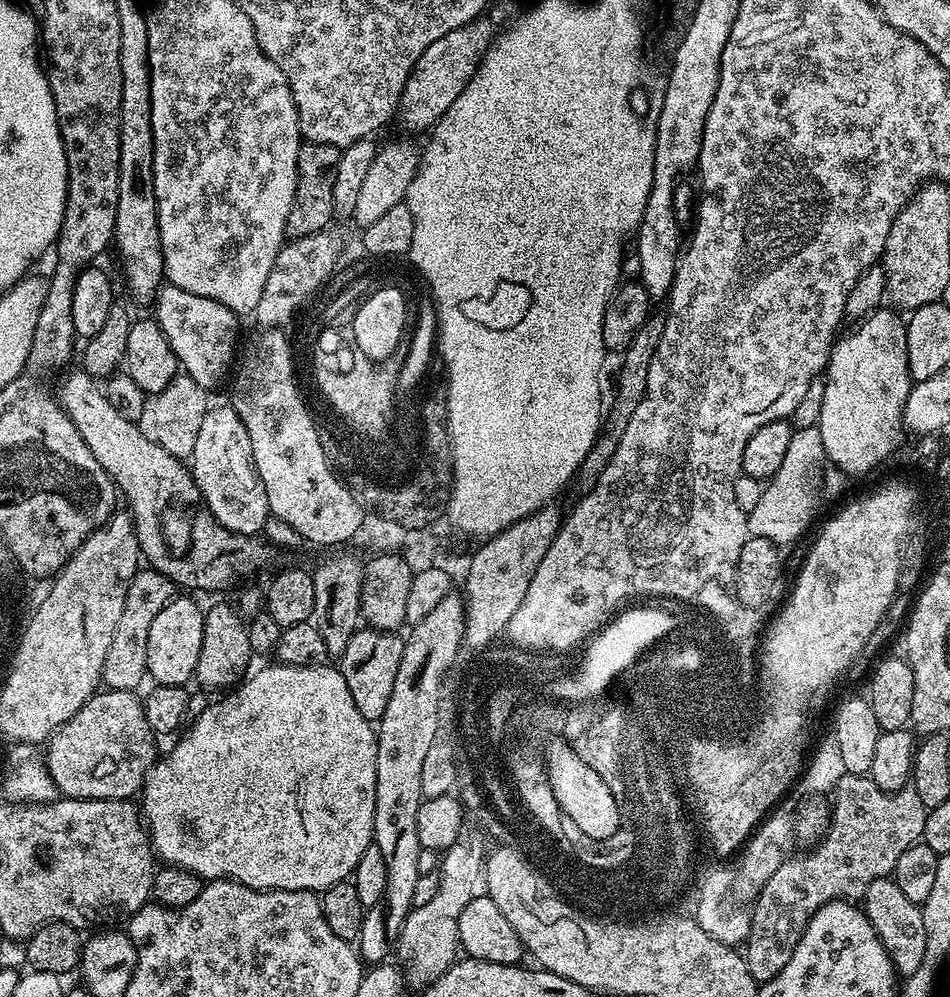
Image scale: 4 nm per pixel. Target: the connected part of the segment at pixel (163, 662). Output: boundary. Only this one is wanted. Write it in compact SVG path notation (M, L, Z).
M188 594L177 595L150 626L144 660L148 664L147 675L151 679L153 676L156 684L184 686L188 679L191 681L195 677L199 651L202 650L204 612L191 598Z

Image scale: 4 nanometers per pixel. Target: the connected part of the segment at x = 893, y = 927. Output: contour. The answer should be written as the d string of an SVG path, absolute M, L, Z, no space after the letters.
M886 876L866 886L862 907L882 946L886 946L897 973L904 978L914 975L926 958L926 922L923 907L910 902L910 898L906 898L906 894L898 890L895 880Z

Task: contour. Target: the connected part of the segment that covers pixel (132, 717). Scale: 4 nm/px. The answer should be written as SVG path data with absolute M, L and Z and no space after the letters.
M126 690L97 691L84 703L82 710L70 718L70 722L48 737L46 767L61 797L70 800L132 800L143 789L148 771L158 759L158 737L150 730L150 722L146 722L143 699L136 695L135 691Z

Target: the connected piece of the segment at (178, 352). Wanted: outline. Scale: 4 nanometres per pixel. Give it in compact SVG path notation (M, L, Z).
M169 284L161 285L154 297L155 304L154 319L167 338L185 375L203 388L214 390L224 376L226 378L229 375L236 360L234 352L238 342L237 313L216 299L202 298L201 295L190 294Z

